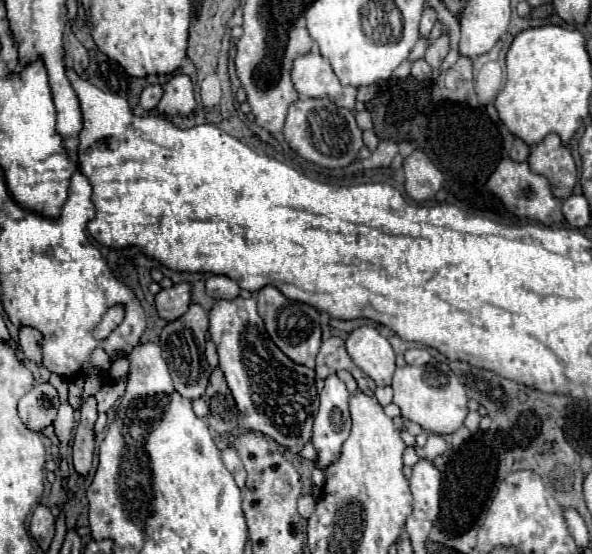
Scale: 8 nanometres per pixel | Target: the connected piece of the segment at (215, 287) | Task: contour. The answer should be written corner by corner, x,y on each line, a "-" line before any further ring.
211,275
207,279
205,287
207,287
207,295
213,297
215,301
219,301
219,299
231,301
231,299
239,297
239,285
225,275

